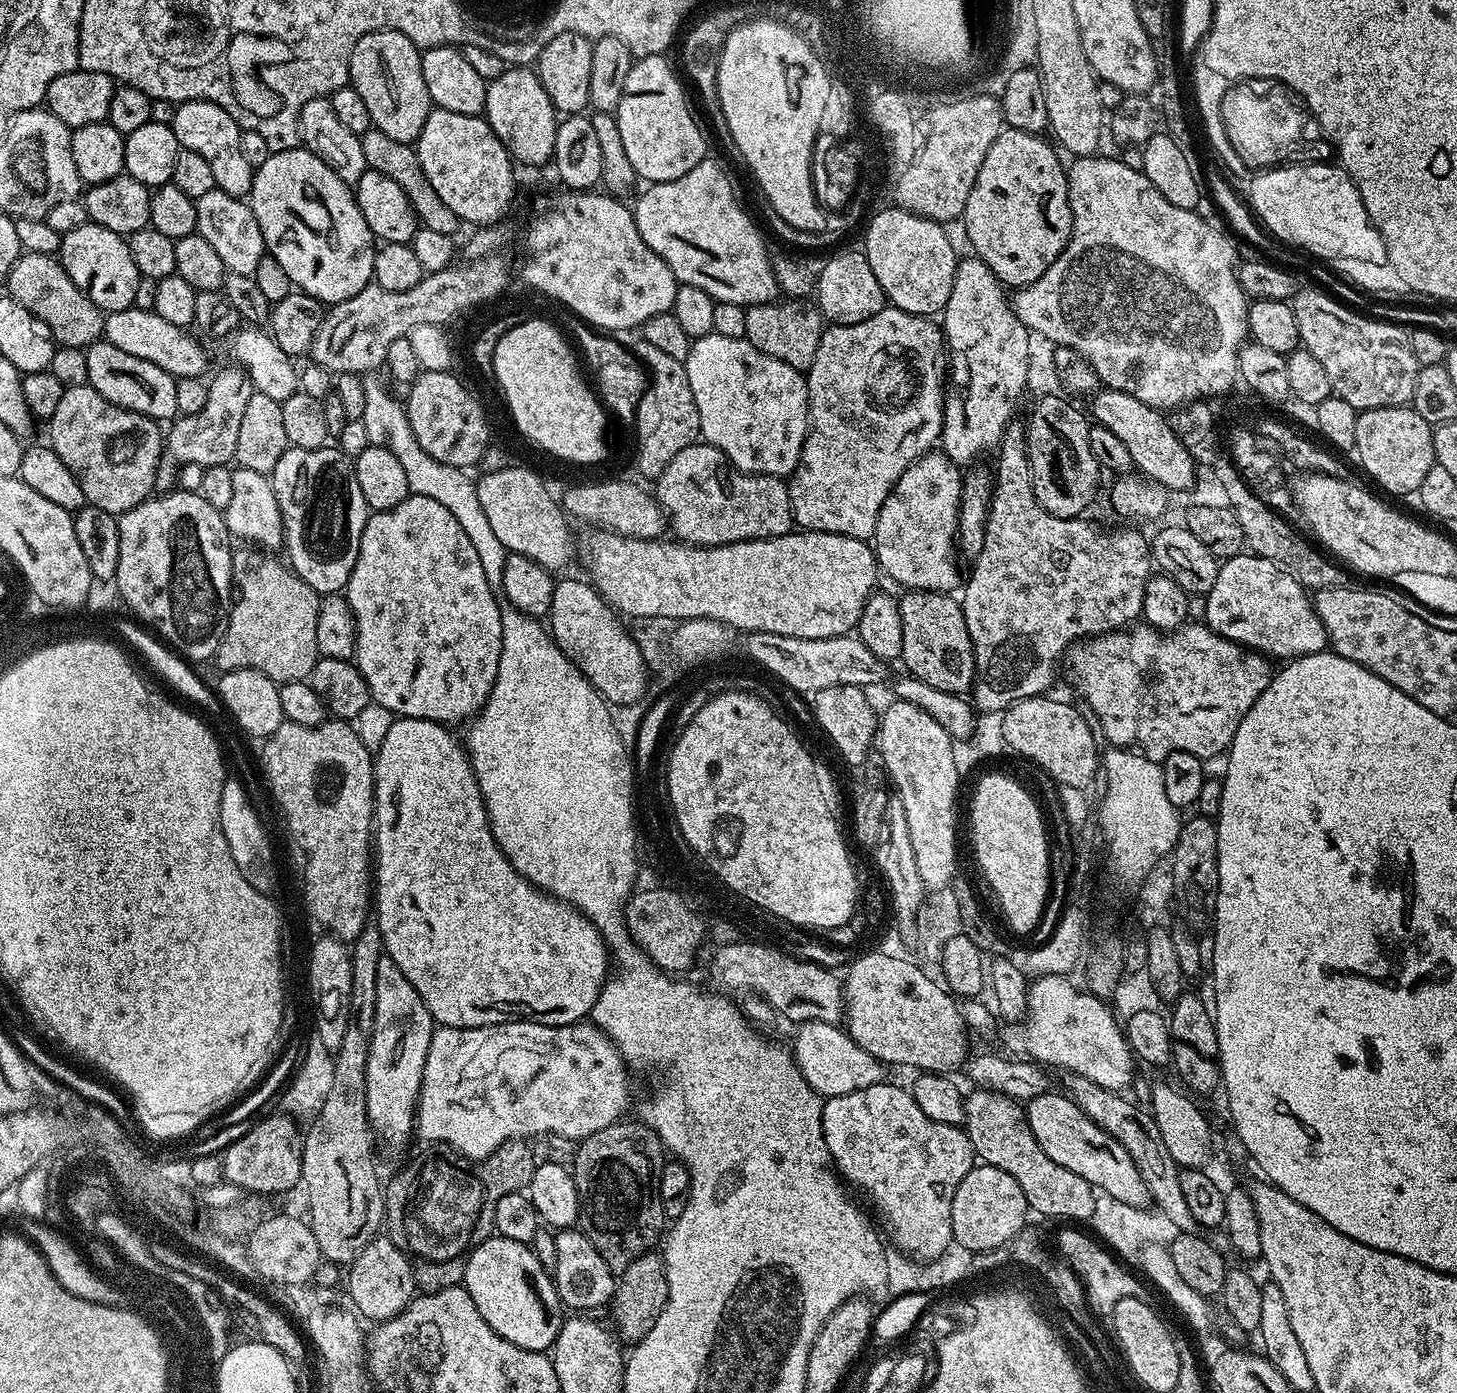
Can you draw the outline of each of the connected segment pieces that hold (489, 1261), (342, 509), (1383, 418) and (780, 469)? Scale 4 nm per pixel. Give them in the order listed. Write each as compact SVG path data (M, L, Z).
M493 1234L483 1240L477 1248L472 1249L467 1258L462 1287L470 1294L470 1298L474 1298L474 1306L478 1314L486 1318L490 1330L506 1338L506 1342L522 1346L522 1350L547 1353L558 1338L560 1327L566 1319L566 1312L556 1292L553 1277L544 1269L542 1262L538 1262L531 1247L517 1240Z
M289 446L282 454L282 458L278 458L278 466L274 466L270 479L282 514L283 547L288 548L286 560L292 571L302 578L302 582L306 582L306 586L319 592L321 597L343 593L354 570L362 530L370 515L366 498L362 498L362 490L358 487L353 461L336 446L325 446L314 450Z
M1410 406L1365 408L1356 417L1354 456L1360 459L1365 474L1377 484L1377 489L1385 488L1392 496L1419 493L1422 478L1426 478L1436 463L1433 429L1422 414Z
M711 332L705 336L698 336L692 340L690 354L684 359L684 369L690 378L690 390L694 390L694 402L698 406L700 419L700 436L709 444L713 444L726 457L733 468L742 472L751 472L754 476L791 477L792 471L798 466L804 439L808 437L810 425L808 423L808 382L805 373L799 372L794 366L786 366L786 362L778 362L778 358L770 358L770 354L762 354L750 341L738 338L722 338L722 334Z

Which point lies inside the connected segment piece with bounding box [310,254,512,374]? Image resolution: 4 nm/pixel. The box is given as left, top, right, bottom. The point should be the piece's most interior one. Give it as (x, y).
(356, 332)

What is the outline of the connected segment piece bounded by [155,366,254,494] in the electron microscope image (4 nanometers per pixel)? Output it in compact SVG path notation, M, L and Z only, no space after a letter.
M231 367L222 369L213 380L207 381L206 406L202 406L198 414L180 416L171 425L173 428L167 429L164 450L160 454L160 464L156 468L157 493L173 491L178 473L185 464L200 464L206 469L219 464L231 465L235 461L238 450L238 429L242 426L242 417L254 389L252 379L248 377L245 368Z

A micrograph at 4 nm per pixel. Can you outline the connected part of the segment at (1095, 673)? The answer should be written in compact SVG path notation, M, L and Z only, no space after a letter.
M1137 622L1118 632L1077 640L1066 653L1066 664L1067 660L1068 680L1088 703L1087 711L1096 715L1095 723L1098 728L1100 723L1099 731L1102 736L1104 731L1107 743L1117 748L1136 749L1146 759L1157 762L1178 750L1201 758L1227 753L1238 722L1246 718L1246 710L1258 702L1274 675L1269 657L1222 638L1203 622L1189 622L1171 634Z

